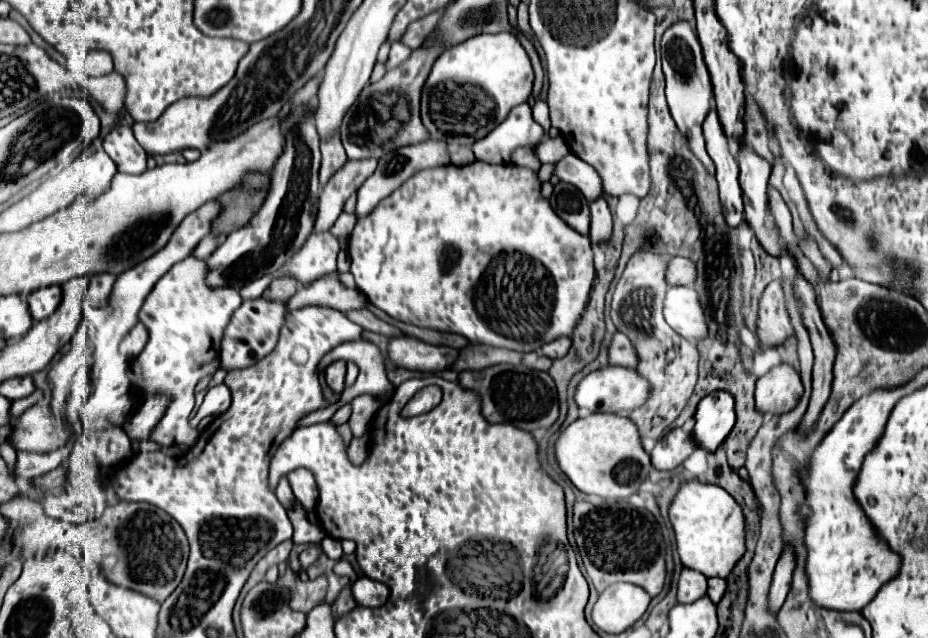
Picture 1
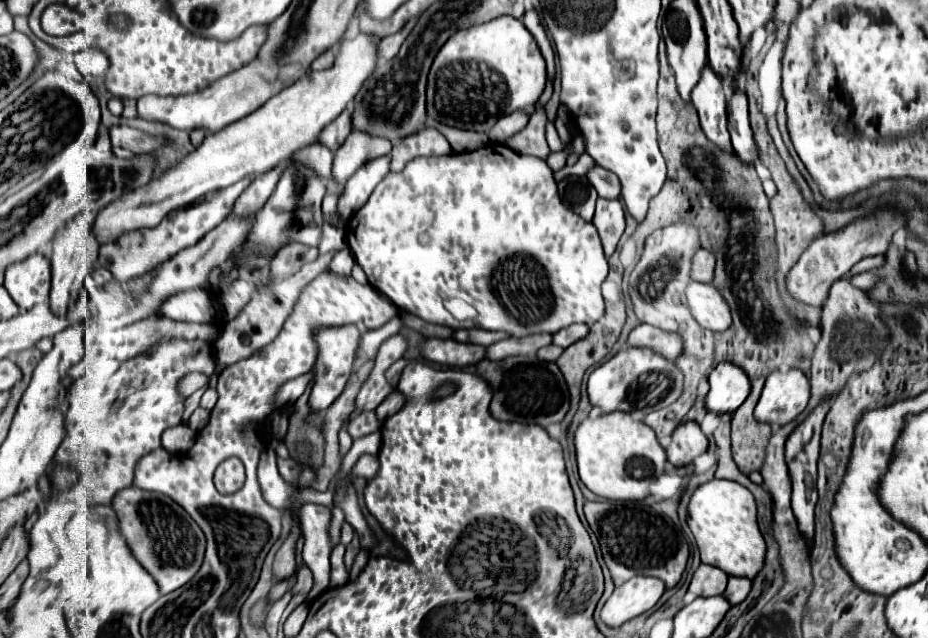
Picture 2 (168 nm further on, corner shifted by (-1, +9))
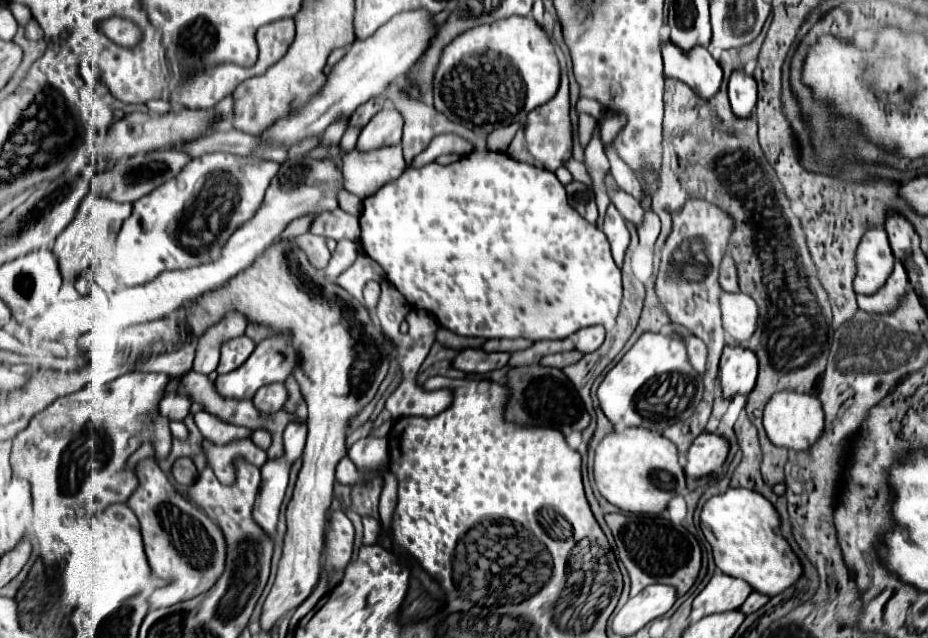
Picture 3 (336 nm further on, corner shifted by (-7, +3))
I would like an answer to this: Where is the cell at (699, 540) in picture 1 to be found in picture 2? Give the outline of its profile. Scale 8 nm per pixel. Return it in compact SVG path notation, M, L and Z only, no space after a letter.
M713 479L693 493L687 507L687 524L695 535L701 561L723 569L731 577L749 577L763 569L765 539L757 525L757 503L749 489L735 481Z

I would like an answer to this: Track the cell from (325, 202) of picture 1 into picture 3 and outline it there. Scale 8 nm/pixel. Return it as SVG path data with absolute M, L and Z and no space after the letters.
M385 107L381 109L381 113L373 117L373 121L369 121L369 125L365 125L355 149L373 151L385 145L397 145L401 143L401 129L403 129L401 113L393 107Z

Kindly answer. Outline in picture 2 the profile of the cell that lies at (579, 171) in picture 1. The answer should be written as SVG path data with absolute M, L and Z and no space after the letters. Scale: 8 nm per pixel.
M593 167L589 173L587 173L587 179L591 181L591 185L597 189L599 197L603 199L619 199L621 197L621 187L619 187L619 179L603 169L603 167Z

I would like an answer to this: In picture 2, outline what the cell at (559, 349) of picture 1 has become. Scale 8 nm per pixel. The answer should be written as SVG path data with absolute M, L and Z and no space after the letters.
M571 325L571 327L565 327L563 331L555 333L555 335L553 335L553 343L565 349L565 347L573 345L575 341L587 337L587 335L589 335L589 327L587 327L587 325Z

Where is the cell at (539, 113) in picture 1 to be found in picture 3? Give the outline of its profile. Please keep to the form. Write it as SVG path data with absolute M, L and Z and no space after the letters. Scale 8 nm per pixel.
M569 159L567 163L565 163L565 167L571 171L571 175L573 175L573 179L581 179L583 183L587 183L587 185L591 185L591 179L589 179L589 175L587 175L587 171L585 171L585 165L581 165L581 163L577 163L575 159Z

